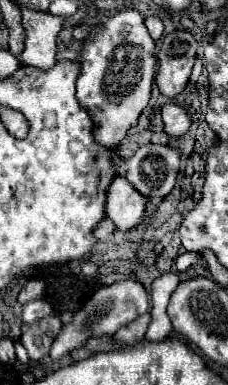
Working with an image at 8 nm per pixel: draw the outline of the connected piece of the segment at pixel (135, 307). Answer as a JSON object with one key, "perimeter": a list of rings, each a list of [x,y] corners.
{"perimeter":[[[121,280],[121,282],[115,282],[111,286],[99,288],[91,296],[91,300],[85,304],[85,308],[81,308],[75,314],[73,322],[63,324],[61,334],[55,338],[55,342],[53,342],[51,350],[49,350],[49,356],[51,356],[53,362],[57,362],[57,360],[61,360],[63,354],[79,348],[85,342],[85,338],[89,338],[89,336],[101,336],[101,334],[115,334],[121,326],[137,320],[147,310],[149,310],[149,294],[135,280]]]}

